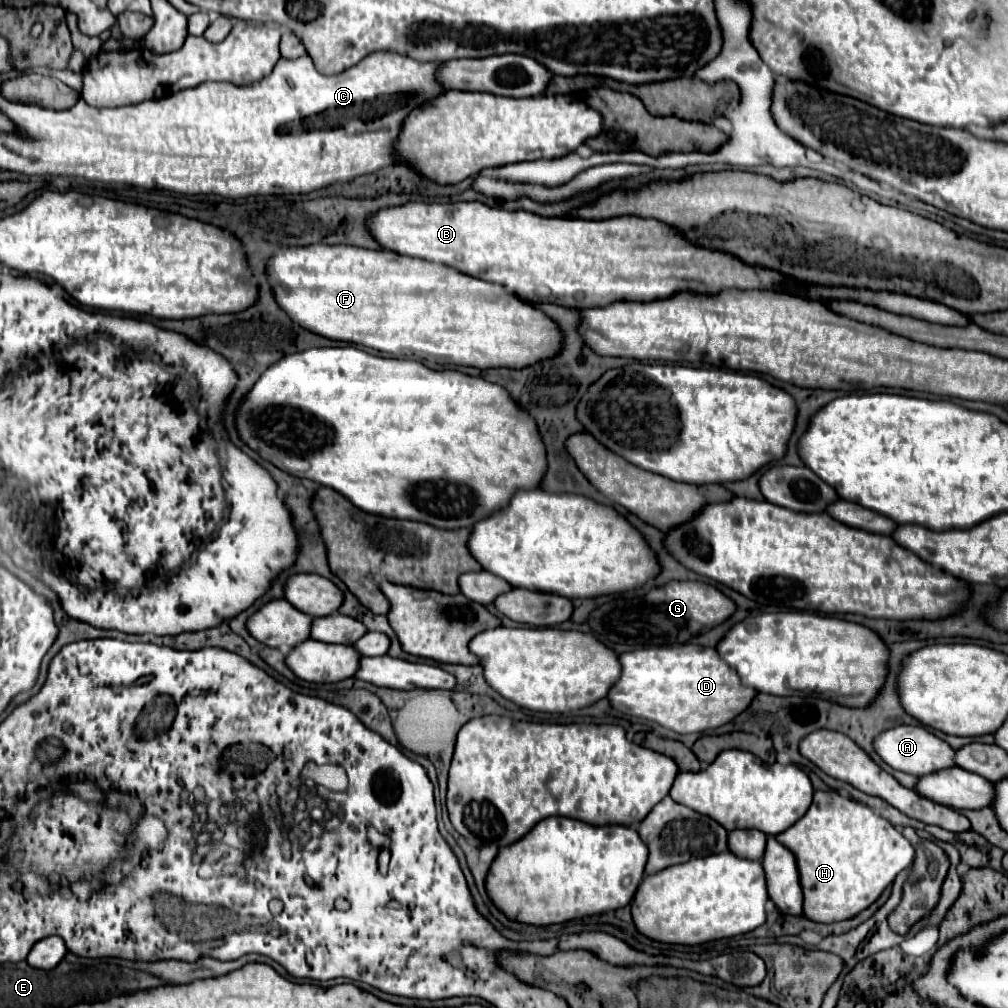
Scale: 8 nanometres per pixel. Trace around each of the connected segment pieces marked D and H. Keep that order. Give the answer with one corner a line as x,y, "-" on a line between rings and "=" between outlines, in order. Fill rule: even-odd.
690,641
675,645
647,645
637,651
619,655
619,663
621,677
607,693
611,707
627,715
655,721
675,733
699,733
719,727
745,711
755,697
755,689
745,687
735,669
725,665
725,661
719,659
719,653
713,647
701,647
=
815,791
805,817
777,839
795,853
803,885
803,915
819,923
855,917
915,861
915,849
901,831
867,805
837,791

